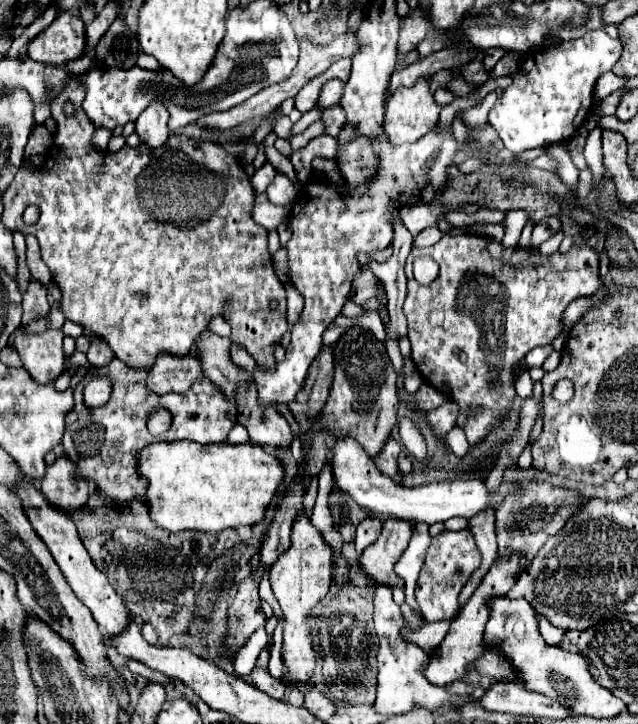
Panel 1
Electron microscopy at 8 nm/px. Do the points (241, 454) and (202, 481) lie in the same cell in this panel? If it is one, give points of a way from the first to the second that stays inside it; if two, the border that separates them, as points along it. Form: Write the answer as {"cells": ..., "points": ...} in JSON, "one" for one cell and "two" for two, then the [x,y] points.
{"cells":"one","points":[[198,476]]}

